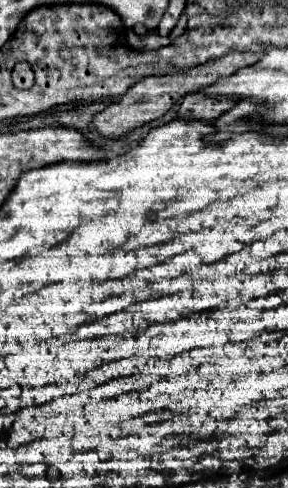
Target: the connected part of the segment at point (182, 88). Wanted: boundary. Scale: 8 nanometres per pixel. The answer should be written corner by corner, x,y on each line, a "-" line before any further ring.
227,53
225,57
221,59
211,59
203,65
197,65
193,69
187,69
187,71
179,71
179,73
173,73
173,75
165,75
165,77
147,77
139,83
135,83
123,97
121,101
109,105
105,111
101,111
99,115
95,115
93,119
93,127
95,131
99,131
101,135
107,135
107,137
119,137
119,135
125,135
137,127
143,127
145,123
153,121
153,119
159,119
163,117
171,105
179,103
185,95
189,95
193,89
205,89
205,85
213,85
213,81
217,81
219,77
229,77
233,73
237,73
237,69
243,69
245,65
253,65
261,59
263,53

